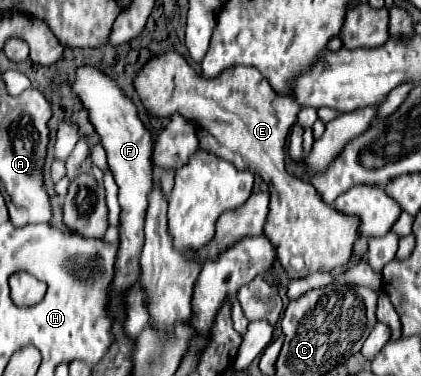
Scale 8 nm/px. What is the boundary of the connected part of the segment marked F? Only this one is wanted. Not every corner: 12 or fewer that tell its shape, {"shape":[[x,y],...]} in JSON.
{"shape":[[82,65],[70,81],[118,185],[112,311],[140,279],[152,133],[118,83]]}

